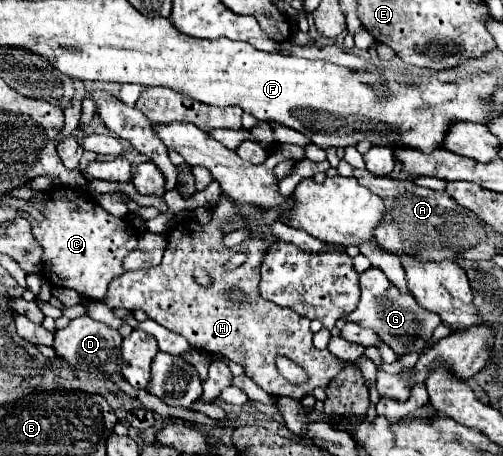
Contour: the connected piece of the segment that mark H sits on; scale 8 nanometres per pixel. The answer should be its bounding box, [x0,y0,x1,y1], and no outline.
[102,196,346,400]

